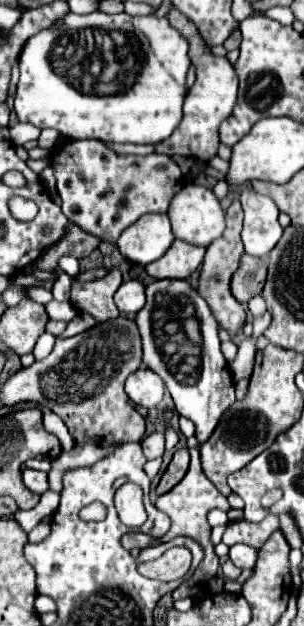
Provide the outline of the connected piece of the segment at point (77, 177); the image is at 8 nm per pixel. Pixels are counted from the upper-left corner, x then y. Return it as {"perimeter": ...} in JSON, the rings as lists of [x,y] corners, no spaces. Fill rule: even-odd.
{"perimeter":[[[66,140],[50,150],[62,212],[84,232],[116,242],[122,230],[148,212],[166,212],[172,196],[184,186],[178,164],[164,154],[126,156],[98,140]]]}

